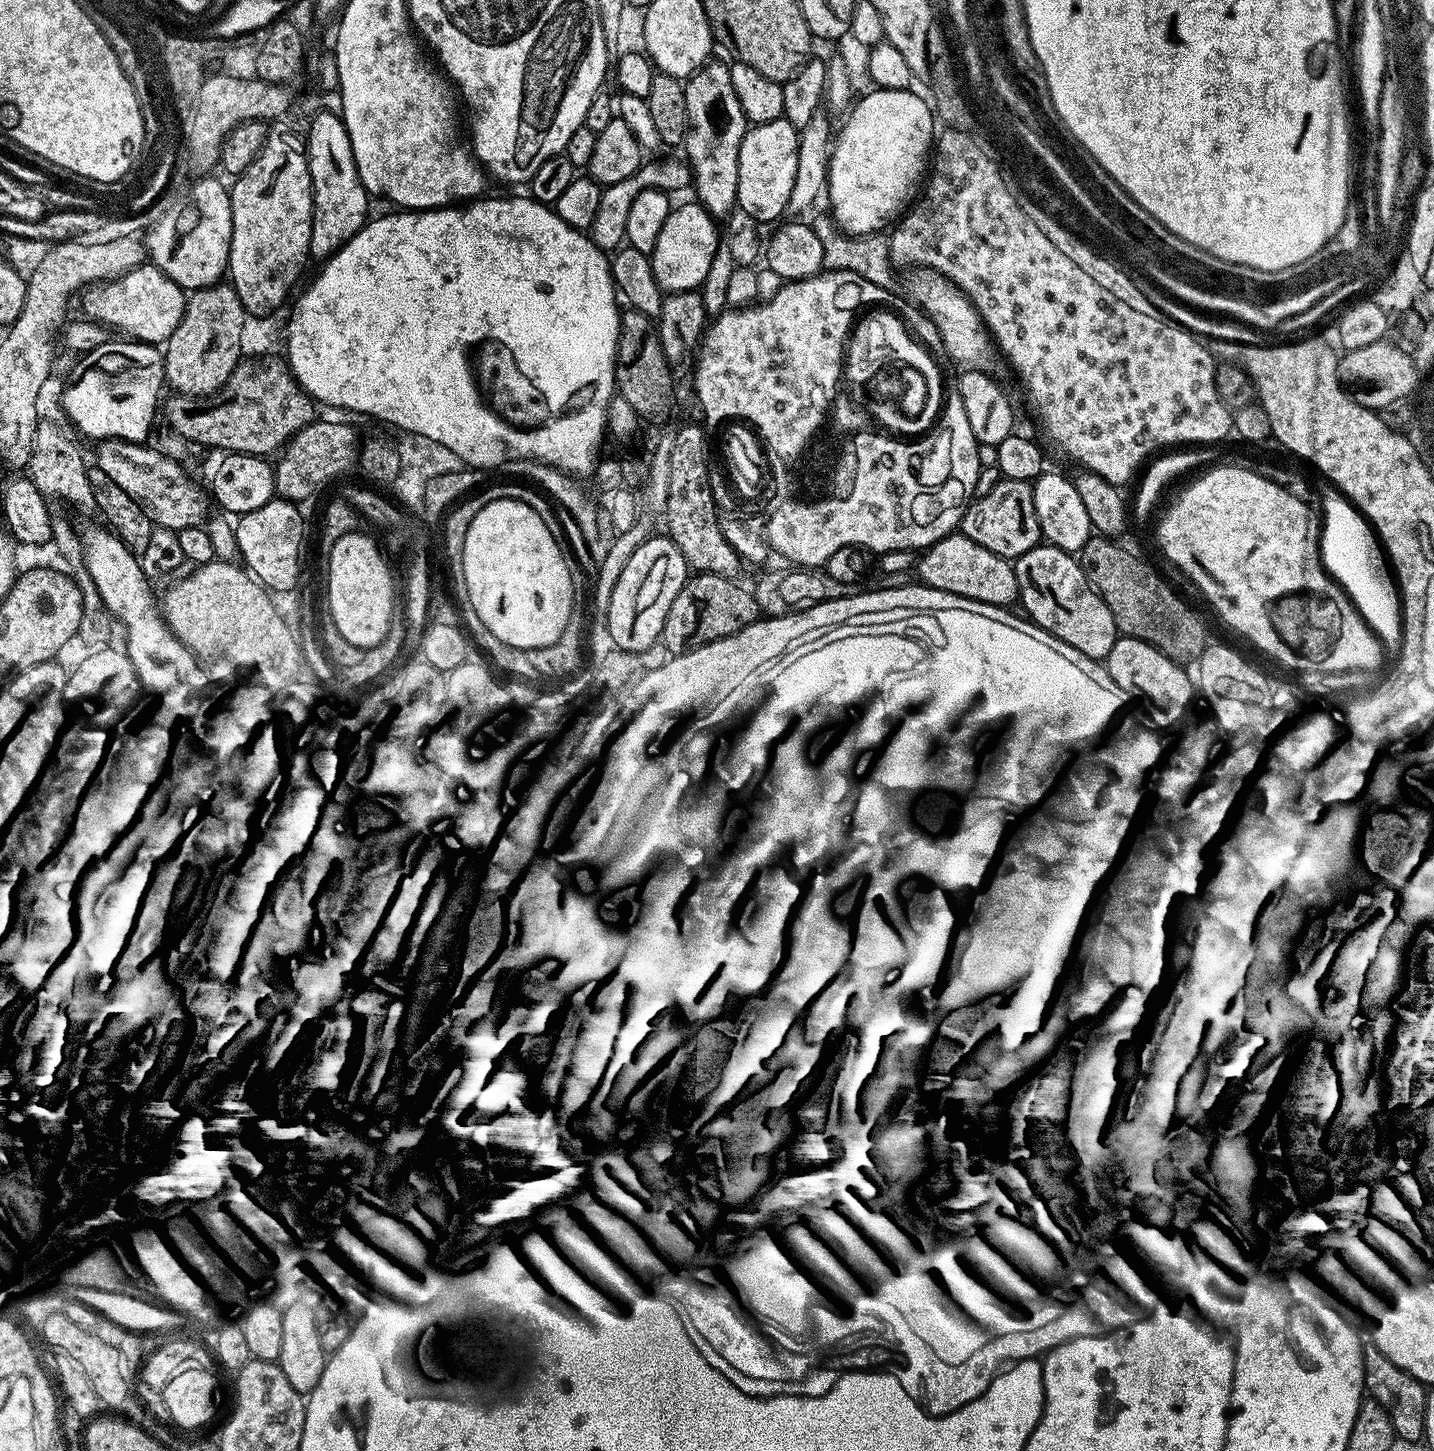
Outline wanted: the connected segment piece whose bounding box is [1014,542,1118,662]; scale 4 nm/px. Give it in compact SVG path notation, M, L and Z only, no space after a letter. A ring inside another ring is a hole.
M1041 542L1036 547L1026 550L1026 554L1017 556L1014 561L1016 577L1018 578L1018 604L1024 607L1027 619L1046 630L1054 639L1061 640L1066 646L1074 646L1074 650L1082 650L1092 660L1107 661L1110 646L1114 646L1116 637L1116 623L1114 614L1102 602L1091 582L1086 578L1084 568L1073 553L1064 552L1053 544Z

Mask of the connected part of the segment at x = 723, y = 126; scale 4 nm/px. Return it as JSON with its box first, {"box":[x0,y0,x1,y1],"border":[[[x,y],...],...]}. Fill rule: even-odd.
{"box":[682,63,750,218],"border":[[[727,63],[705,64],[694,75],[687,77],[684,93],[688,128],[684,132],[682,151],[685,152],[683,155],[686,163],[692,170],[692,184],[696,188],[695,199],[703,204],[712,217],[721,218],[731,208],[737,207],[738,154],[742,138],[750,125],[742,114],[742,106],[738,106]]]}

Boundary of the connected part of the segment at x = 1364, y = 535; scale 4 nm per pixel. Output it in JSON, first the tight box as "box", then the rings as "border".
{"box":[1319,498,1402,649],"border":[[[1347,498],[1328,500],[1324,504],[1324,528],[1319,533],[1320,559],[1333,580],[1348,594],[1369,628],[1376,633],[1385,649],[1399,649],[1402,643],[1402,601],[1386,563],[1382,545],[1359,508]]]}

